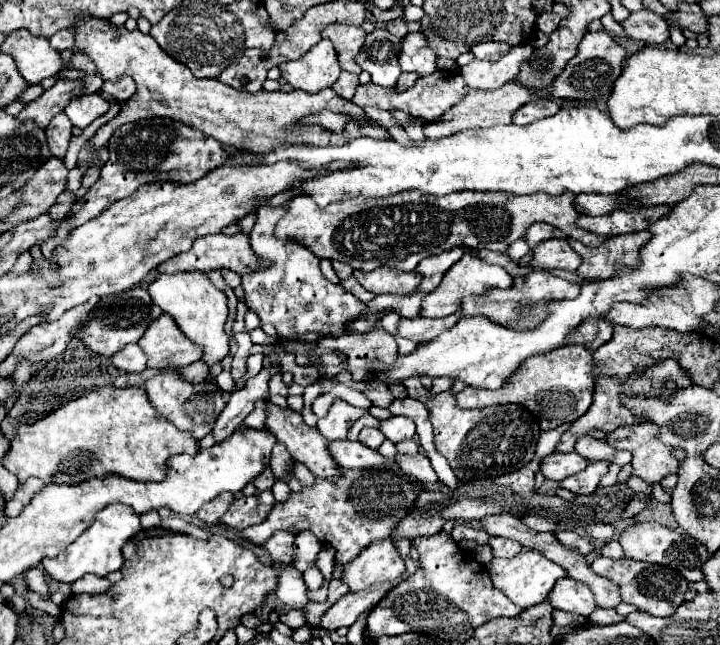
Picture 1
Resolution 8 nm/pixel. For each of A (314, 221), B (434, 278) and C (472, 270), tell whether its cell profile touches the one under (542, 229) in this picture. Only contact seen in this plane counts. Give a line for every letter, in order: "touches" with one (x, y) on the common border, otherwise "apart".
A: touches (548, 224)
B: apart
C: apart

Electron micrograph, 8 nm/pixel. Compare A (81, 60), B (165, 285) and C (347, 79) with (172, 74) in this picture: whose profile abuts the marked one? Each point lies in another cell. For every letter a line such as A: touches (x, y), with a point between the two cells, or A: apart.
A: touches (88, 56)
B: apart
C: touches (339, 96)

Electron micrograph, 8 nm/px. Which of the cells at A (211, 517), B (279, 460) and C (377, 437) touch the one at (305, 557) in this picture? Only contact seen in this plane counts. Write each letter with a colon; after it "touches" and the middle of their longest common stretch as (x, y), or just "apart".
A: apart
B: apart
C: apart

